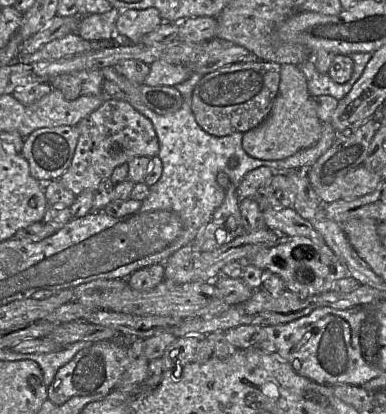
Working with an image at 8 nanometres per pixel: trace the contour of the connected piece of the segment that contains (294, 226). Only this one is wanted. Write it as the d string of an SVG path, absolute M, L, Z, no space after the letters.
M292 208L267 209L262 211L267 228L274 230L279 235L302 236L316 243L325 242L322 235L309 221L299 216Z

